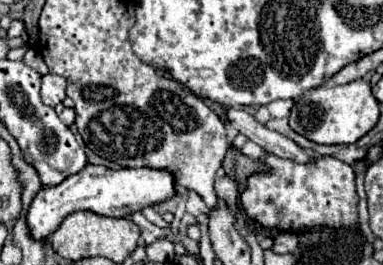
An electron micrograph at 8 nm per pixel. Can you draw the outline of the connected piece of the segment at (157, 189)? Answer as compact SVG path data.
M87 165L83 171L67 177L55 187L43 187L29 209L27 215L27 225L33 235L33 239L45 239L51 235L61 221L81 209L93 211L97 215L107 215L107 217L125 217L129 213L141 211L145 205L155 205L173 195L173 175L167 171L157 171L157 169L107 169L103 165Z

